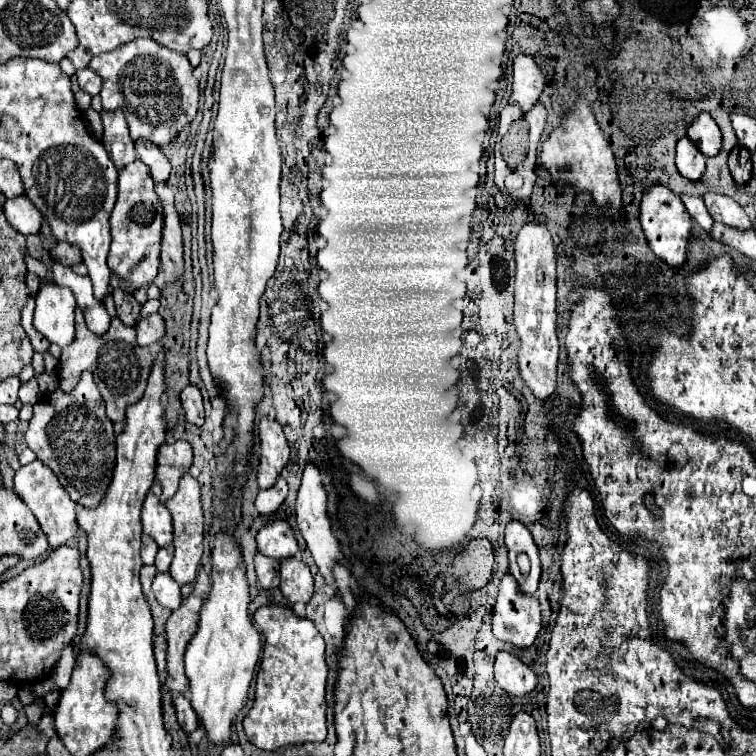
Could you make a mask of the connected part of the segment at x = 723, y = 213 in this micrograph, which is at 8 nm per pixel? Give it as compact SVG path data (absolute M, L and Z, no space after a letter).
M707 193L707 195L703 195L703 201L705 201L713 221L725 223L727 227L735 227L735 229L743 229L743 231L753 229L753 223L749 221L749 217L745 215L745 211L739 207L739 203L735 199L719 195L719 193Z

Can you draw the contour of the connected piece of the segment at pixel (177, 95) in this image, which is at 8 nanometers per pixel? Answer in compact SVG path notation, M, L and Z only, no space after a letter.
M133 39L123 47L91 59L91 69L103 77L103 109L123 109L131 137L147 139L159 147L169 145L193 121L199 105L199 83L193 79L189 59L153 39Z

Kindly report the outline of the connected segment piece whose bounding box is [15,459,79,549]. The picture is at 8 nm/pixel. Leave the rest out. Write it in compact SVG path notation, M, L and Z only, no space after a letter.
M37 459L29 465L23 465L17 473L15 473L15 491L17 495L25 501L25 505L31 509L31 513L35 515L35 519L39 521L43 533L47 535L49 539L49 545L55 549L55 547L61 547L65 545L69 539L75 537L79 525L77 525L77 519L75 519L75 509L77 505L71 503L69 495L63 491L63 487L59 487L59 481L55 479L55 475L51 475L51 471L39 463Z

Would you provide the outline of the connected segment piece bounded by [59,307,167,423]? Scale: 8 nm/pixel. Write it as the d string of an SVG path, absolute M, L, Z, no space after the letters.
M79 307L75 309L75 341L63 349L61 359L59 359L59 389L69 393L75 389L75 385L79 383L81 371L91 371L95 375L95 383L101 391L101 397L105 401L107 407L107 417L117 423L117 421L125 421L125 409L127 405L137 403L143 397L145 391L145 381L151 373L153 363L165 355L165 347L161 343L153 343L149 347L139 347L137 339L135 339L135 327L125 327L117 317L111 321L111 331L107 331L107 335L91 335L91 331L87 331L83 313L79 311Z

